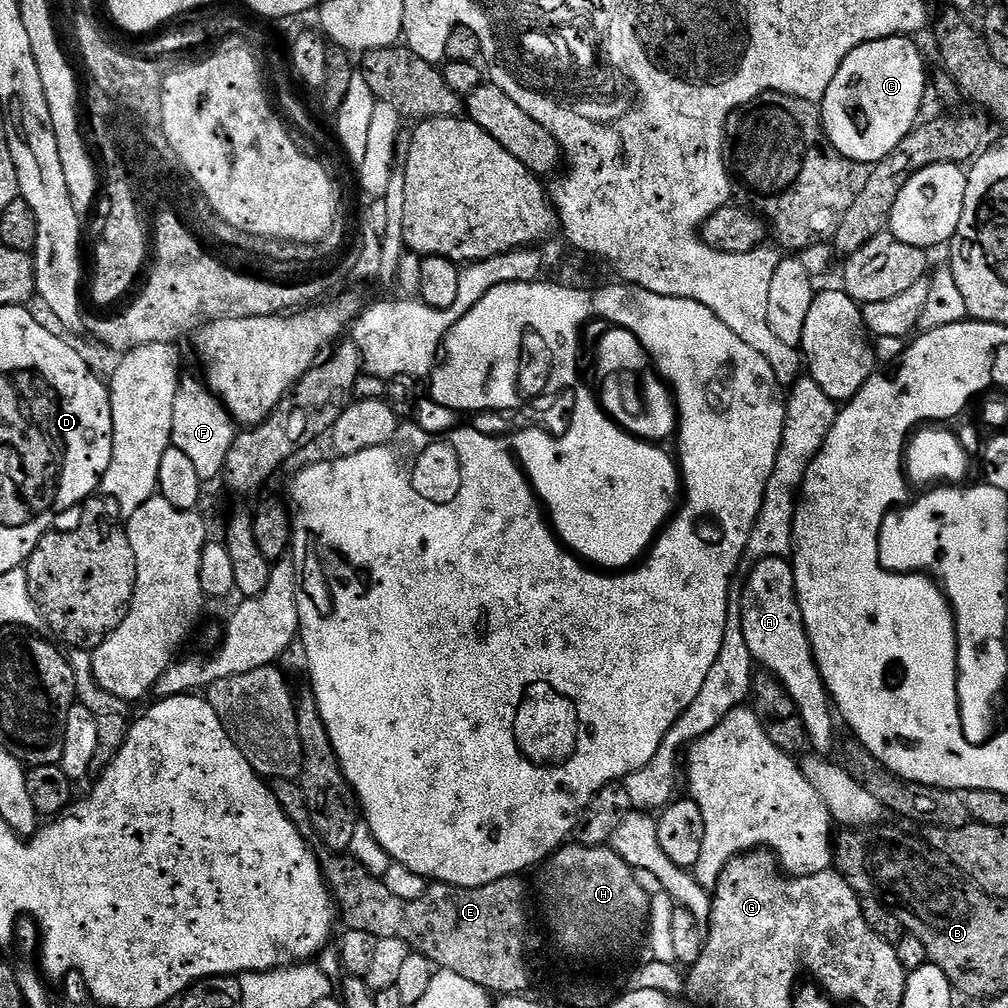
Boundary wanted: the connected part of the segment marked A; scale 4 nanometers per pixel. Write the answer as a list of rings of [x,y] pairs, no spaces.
[[[777,558],[757,560],[751,567],[752,573],[739,593],[742,598],[742,634],[746,634],[746,646],[750,646],[753,661],[763,671],[771,672],[780,680],[790,698],[794,698],[808,731],[811,747],[817,753],[827,753],[827,748],[832,744],[833,713],[830,711],[828,688],[820,676],[810,638],[806,634],[792,565],[787,559]]]

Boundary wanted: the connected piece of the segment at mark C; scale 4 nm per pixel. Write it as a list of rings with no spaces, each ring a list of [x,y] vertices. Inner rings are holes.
[[[891,36],[874,42],[866,42],[850,54],[838,66],[834,82],[826,90],[820,104],[820,119],[824,121],[824,133],[829,142],[846,158],[869,166],[886,158],[910,134],[921,119],[920,107],[924,104],[924,87],[929,87],[930,76],[924,73],[924,56],[915,44],[915,39],[906,36]]]

